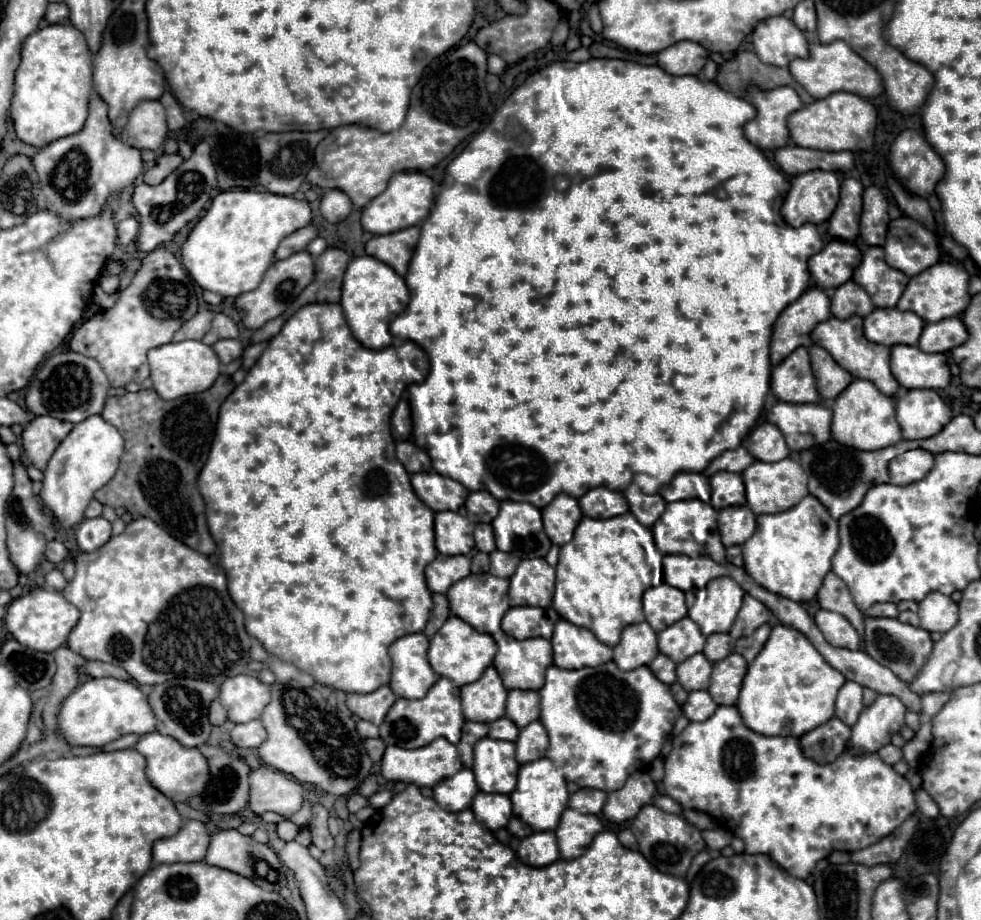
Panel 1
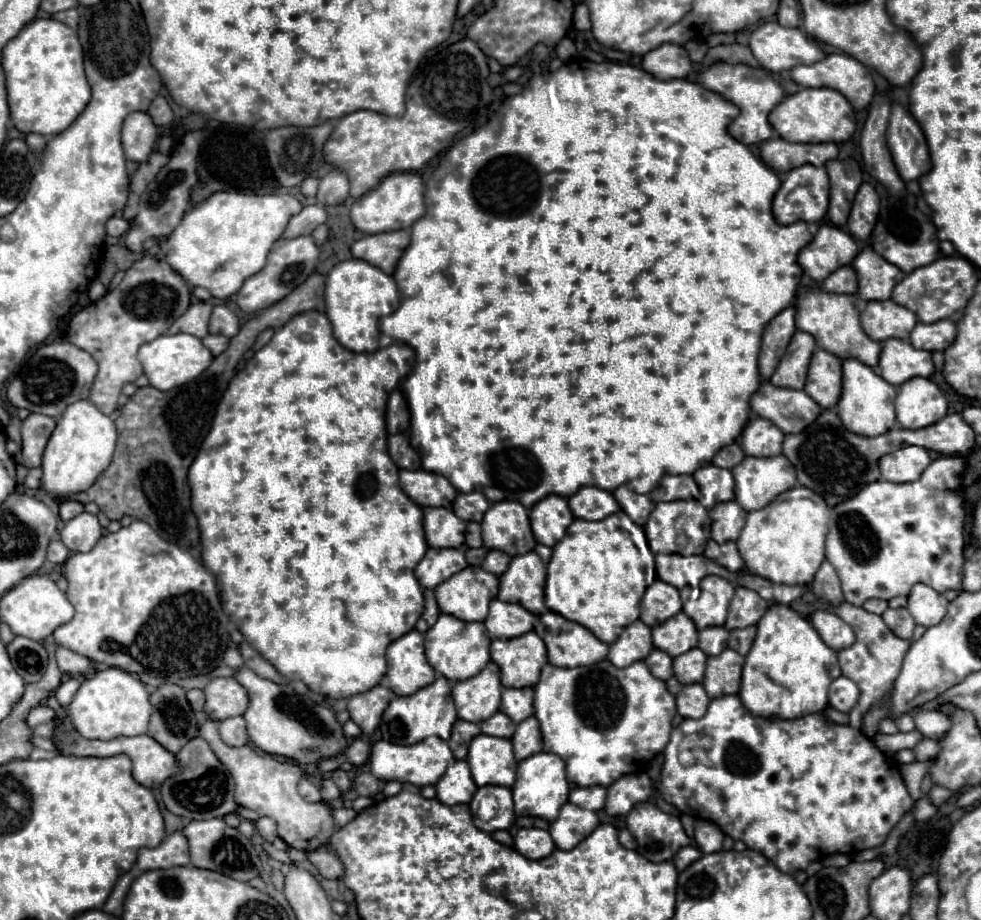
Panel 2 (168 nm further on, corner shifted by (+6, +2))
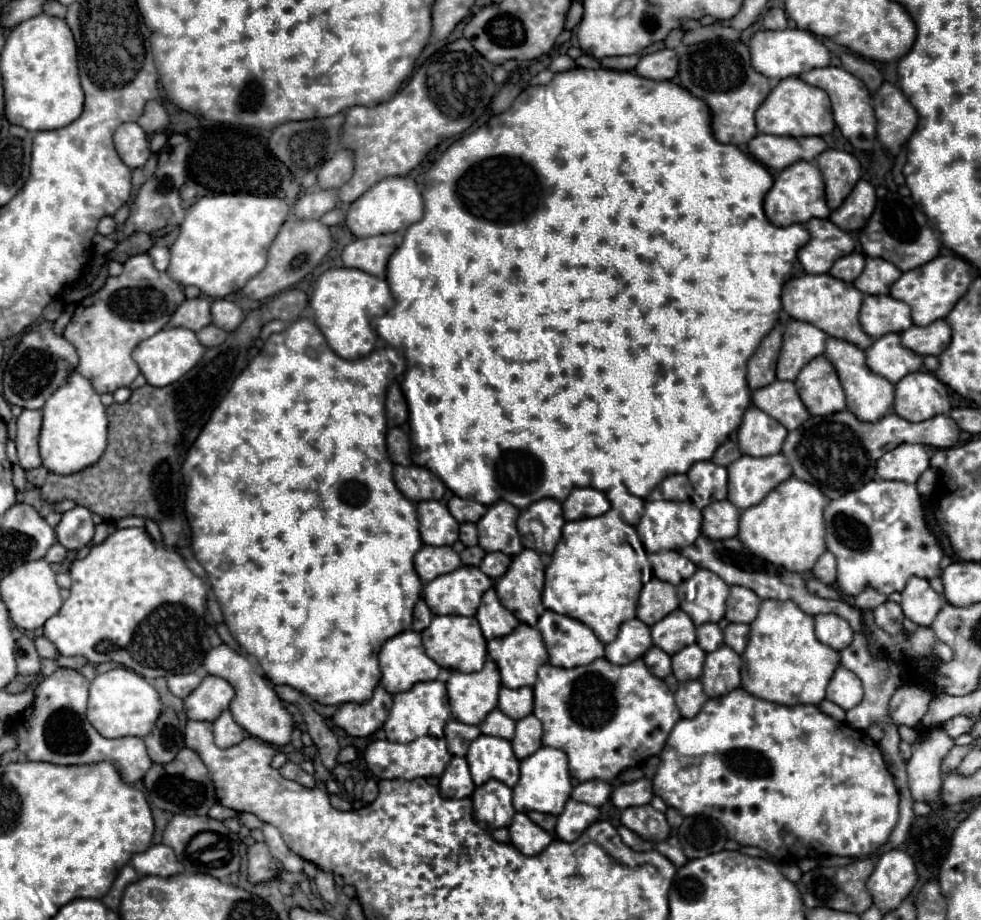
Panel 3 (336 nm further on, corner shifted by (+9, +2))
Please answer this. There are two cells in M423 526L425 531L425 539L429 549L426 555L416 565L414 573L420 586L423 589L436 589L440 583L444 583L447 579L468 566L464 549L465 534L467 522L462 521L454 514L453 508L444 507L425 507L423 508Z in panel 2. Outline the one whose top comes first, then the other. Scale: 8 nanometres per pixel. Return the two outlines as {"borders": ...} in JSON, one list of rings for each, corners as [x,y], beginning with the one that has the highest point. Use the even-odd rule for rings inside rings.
{"borders":[[[[425,507],[423,512],[425,539],[429,548],[464,547],[467,522],[458,518],[452,507]]],[[[429,548],[414,573],[423,589],[436,589],[440,583],[468,566],[464,549]]]]}

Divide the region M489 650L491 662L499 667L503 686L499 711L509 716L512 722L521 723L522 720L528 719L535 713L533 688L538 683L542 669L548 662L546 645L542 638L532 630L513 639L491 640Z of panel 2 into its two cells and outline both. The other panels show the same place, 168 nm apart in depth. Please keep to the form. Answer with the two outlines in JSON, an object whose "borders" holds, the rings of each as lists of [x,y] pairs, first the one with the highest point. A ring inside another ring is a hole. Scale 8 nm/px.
{"borders":[[[[533,630],[526,632],[525,635],[513,637],[513,639],[491,640],[489,650],[491,662],[499,667],[503,688],[534,688],[538,683],[542,669],[548,662],[546,645]]],[[[503,688],[499,711],[509,716],[514,723],[521,723],[534,715],[533,688]]]]}

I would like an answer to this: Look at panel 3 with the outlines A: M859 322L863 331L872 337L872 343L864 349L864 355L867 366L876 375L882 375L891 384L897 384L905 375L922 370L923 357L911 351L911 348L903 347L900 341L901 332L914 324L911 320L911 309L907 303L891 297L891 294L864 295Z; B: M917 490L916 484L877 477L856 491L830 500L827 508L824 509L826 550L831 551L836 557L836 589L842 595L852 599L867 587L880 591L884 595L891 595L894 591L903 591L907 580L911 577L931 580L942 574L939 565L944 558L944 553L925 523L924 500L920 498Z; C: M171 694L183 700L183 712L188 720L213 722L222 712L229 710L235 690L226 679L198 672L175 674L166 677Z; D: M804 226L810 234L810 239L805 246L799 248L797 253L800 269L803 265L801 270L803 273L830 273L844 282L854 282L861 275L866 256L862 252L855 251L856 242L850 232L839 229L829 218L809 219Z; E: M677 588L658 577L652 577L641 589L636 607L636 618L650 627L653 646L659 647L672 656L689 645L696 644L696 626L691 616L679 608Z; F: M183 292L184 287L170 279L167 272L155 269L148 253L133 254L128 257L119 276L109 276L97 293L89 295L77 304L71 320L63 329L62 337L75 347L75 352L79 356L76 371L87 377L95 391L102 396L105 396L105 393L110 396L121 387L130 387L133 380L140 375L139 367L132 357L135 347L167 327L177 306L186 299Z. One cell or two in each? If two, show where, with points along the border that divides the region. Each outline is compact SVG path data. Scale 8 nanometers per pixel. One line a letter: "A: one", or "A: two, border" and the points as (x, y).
A: two, border (899, 334), (897, 332), (887, 332), (872, 340)
B: one
C: two, border (203, 675), (199, 684), (182, 699)
D: two, border (854, 250), (840, 257), (830, 267), (828, 272)
E: two, border (678, 608), (657, 620), (650, 627)
F: one

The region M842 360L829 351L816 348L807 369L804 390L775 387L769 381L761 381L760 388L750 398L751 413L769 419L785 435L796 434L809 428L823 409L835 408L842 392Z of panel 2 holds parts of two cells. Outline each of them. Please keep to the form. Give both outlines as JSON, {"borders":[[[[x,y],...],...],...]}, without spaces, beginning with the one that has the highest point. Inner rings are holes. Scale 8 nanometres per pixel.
{"borders":[[[[816,348],[807,369],[804,391],[823,409],[835,408],[842,392],[842,360]]],[[[761,381],[749,406],[752,414],[769,419],[785,435],[809,428],[823,410],[804,390],[775,387],[769,381]]]]}

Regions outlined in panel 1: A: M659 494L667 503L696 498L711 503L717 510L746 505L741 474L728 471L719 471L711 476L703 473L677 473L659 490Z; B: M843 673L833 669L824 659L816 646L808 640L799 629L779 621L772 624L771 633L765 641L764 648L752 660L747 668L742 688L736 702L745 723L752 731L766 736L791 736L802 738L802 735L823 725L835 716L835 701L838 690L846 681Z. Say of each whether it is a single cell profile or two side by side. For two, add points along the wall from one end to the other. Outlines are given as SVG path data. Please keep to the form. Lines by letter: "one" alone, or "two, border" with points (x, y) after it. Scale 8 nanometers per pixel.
A: two, border (709, 476), (709, 489), (710, 501)
B: one

